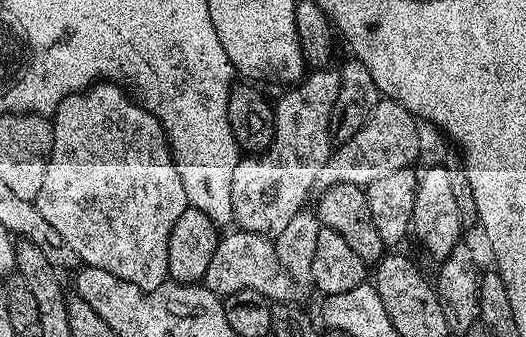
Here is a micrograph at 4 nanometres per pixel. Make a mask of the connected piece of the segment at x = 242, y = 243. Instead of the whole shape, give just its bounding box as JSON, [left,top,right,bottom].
[203,228,297,304]

